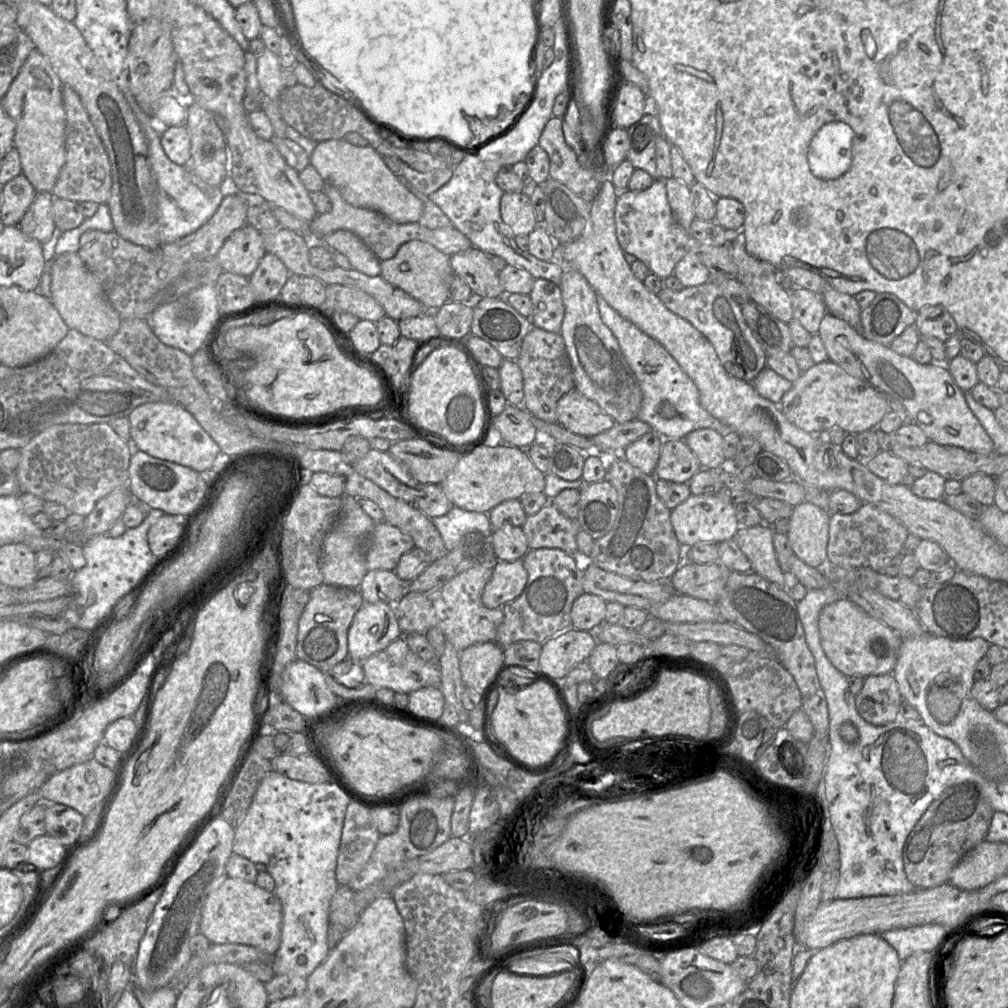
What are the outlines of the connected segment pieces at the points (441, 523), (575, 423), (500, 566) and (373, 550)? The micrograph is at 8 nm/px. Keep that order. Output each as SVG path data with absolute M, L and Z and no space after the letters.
M456 506L445 515L431 519L447 551L455 549L461 539L471 531L479 531L487 537L491 537L493 532L488 513L468 511Z
M573 390L557 403L558 423L568 431L593 437L611 429L616 422L596 402Z
M523 559L497 561L492 577L486 584L482 602L489 609L496 609L518 598L527 583L528 573Z
M386 521L377 522L366 549L366 569L394 571L400 557L414 547L411 536Z

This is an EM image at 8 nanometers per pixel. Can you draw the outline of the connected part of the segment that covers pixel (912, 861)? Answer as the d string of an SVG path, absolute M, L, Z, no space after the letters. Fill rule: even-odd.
M959 783L942 792L928 806L905 840L902 860L908 881L915 888L932 888L947 883L952 869L961 858L985 840L994 813L992 805L974 783Z

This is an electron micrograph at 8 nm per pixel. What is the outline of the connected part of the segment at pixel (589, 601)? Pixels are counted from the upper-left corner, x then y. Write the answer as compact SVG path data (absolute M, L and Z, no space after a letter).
M582 593L571 608L571 624L577 630L595 631L606 615L607 602L598 595Z

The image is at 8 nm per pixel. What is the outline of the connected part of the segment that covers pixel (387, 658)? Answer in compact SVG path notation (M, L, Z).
M403 634L384 650L362 661L361 665L367 680L375 689L389 688L395 693L403 692L410 694L423 687L439 686L441 681L439 664L424 661L413 653L406 643Z

